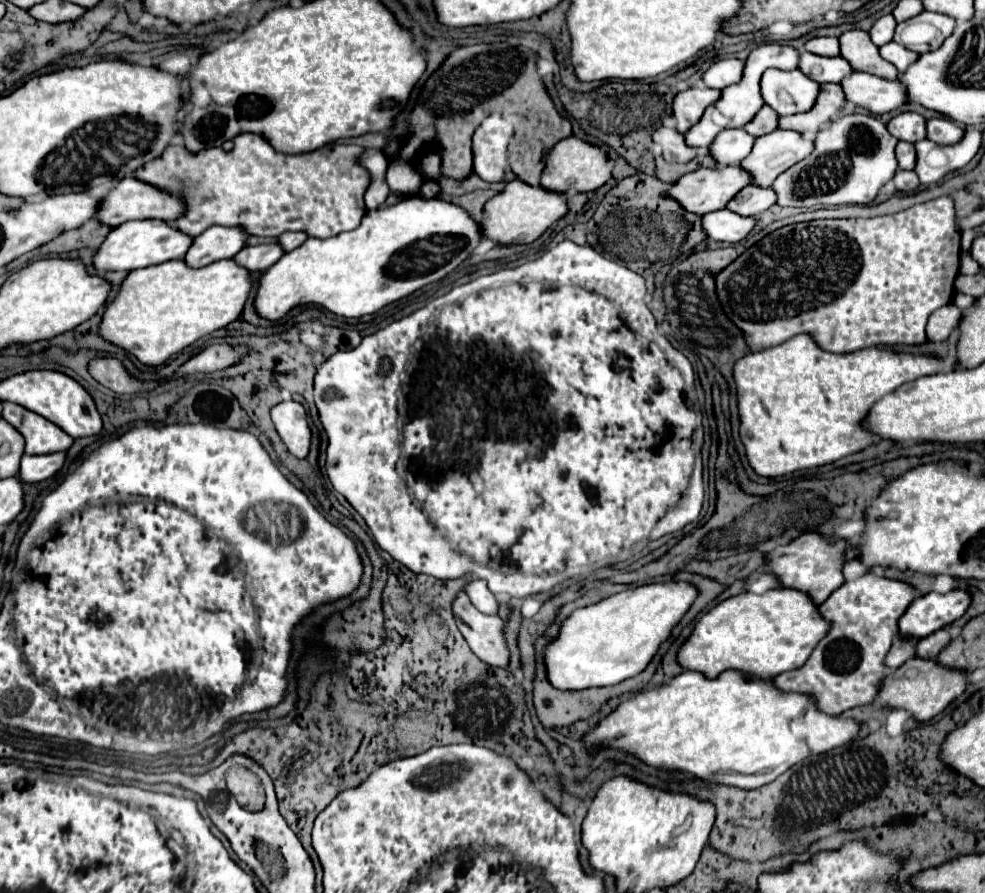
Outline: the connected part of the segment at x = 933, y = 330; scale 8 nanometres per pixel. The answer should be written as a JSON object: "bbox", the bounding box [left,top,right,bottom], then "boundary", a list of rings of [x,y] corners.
{"bbox":[926,302,964,341],"boundary":[[[954,302],[938,308],[928,319],[926,325],[927,339],[930,341],[947,339],[962,320],[962,316],[964,316],[962,310]]]}

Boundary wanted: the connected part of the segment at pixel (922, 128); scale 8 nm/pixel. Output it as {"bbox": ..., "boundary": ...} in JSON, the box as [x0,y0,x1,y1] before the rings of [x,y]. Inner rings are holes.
{"bbox":[888,112,926,144],"boundary":[[[902,112],[888,122],[888,130],[898,140],[916,144],[926,138],[926,120],[916,112]]]}

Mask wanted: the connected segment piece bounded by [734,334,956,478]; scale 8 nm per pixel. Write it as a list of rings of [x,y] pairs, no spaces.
[[[798,334],[774,348],[762,352],[750,352],[740,358],[734,366],[734,380],[738,386],[738,410],[740,410],[740,436],[746,446],[750,466],[768,478],[790,474],[804,468],[824,466],[836,462],[848,454],[860,452],[880,438],[866,428],[872,406],[886,394],[894,392],[904,382],[916,380],[920,376],[936,374],[942,370],[952,370],[954,360],[942,356],[922,356],[894,352],[888,348],[862,348],[850,354],[832,354],[818,344],[810,334]]]

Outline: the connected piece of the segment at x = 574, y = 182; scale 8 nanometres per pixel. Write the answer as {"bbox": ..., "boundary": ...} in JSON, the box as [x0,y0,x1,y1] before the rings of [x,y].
{"bbox":[542,136,614,192],"boundary":[[[570,136],[562,142],[558,142],[546,156],[546,168],[542,172],[542,188],[554,190],[554,192],[568,192],[568,190],[578,190],[578,192],[588,192],[604,186],[610,176],[612,176],[614,162],[608,158],[608,146],[602,144],[590,144],[580,140],[578,136]]]}

